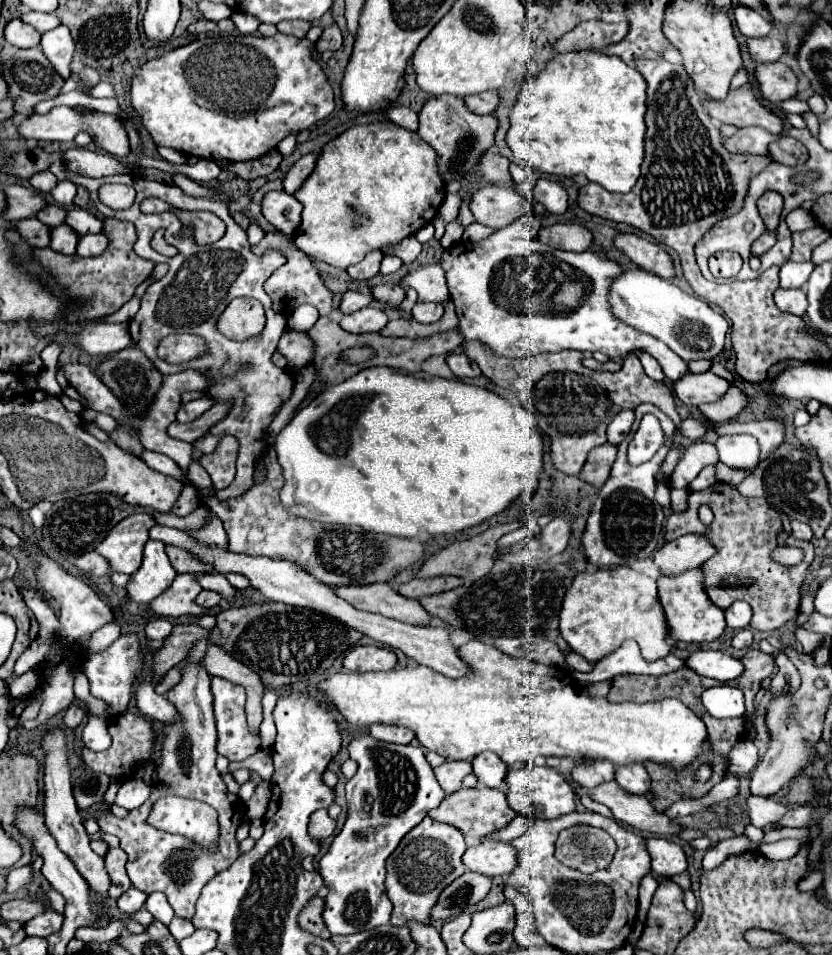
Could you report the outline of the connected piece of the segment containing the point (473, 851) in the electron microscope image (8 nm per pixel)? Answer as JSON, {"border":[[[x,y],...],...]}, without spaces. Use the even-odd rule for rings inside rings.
{"border":[[[486,839],[476,847],[468,847],[462,861],[470,871],[496,877],[512,873],[516,865],[516,851],[512,849],[510,843]]]}

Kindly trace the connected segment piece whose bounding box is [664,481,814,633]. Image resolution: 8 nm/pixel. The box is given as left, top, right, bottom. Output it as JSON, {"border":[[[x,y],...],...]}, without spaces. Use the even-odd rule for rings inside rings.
{"border":[[[718,481],[716,485],[690,493],[688,497],[688,509],[684,513],[672,513],[666,519],[666,541],[674,541],[676,537],[684,533],[704,533],[712,537],[716,545],[716,555],[702,565],[704,571],[704,585],[706,593],[712,599],[714,605],[720,609],[728,609],[736,599],[744,599],[750,603],[754,615],[752,615],[752,629],[758,631],[776,631],[788,621],[796,619],[800,609],[800,589],[802,581],[806,577],[806,569],[814,561],[814,545],[810,541],[800,541],[794,537],[788,537],[788,545],[802,547],[806,551],[806,557],[796,567],[782,567],[776,565],[770,559],[770,551],[778,545],[778,535],[782,533],[782,515],[768,505],[764,497],[744,497],[738,493],[734,485]],[[702,503],[708,503],[714,511],[714,521],[710,525],[704,525],[698,517],[698,507]]]}

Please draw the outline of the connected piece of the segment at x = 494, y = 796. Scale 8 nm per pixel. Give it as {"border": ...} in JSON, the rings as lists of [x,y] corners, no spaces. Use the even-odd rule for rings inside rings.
{"border":[[[460,789],[452,795],[448,795],[440,807],[432,809],[430,813],[432,819],[440,821],[440,823],[450,823],[454,827],[458,827],[464,835],[470,835],[470,837],[486,837],[490,835],[492,831],[496,829],[502,829],[504,825],[508,825],[516,813],[512,811],[512,807],[508,805],[508,799],[506,799],[506,793],[500,791],[500,789]]]}

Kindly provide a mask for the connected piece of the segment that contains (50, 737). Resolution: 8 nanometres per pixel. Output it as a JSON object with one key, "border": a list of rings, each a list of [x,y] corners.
{"border":[[[54,729],[52,733],[46,733],[42,747],[46,751],[46,775],[44,775],[44,815],[46,815],[46,825],[48,825],[50,833],[52,833],[52,837],[56,839],[58,847],[74,861],[74,865],[80,871],[80,875],[88,881],[90,889],[94,893],[98,893],[100,907],[104,907],[102,905],[102,897],[108,895],[110,879],[108,879],[108,873],[104,869],[104,859],[90,849],[88,833],[86,833],[86,829],[82,825],[82,819],[80,819],[78,809],[76,809],[76,801],[72,797],[70,767],[68,767],[68,757],[66,757],[64,729]]]}

